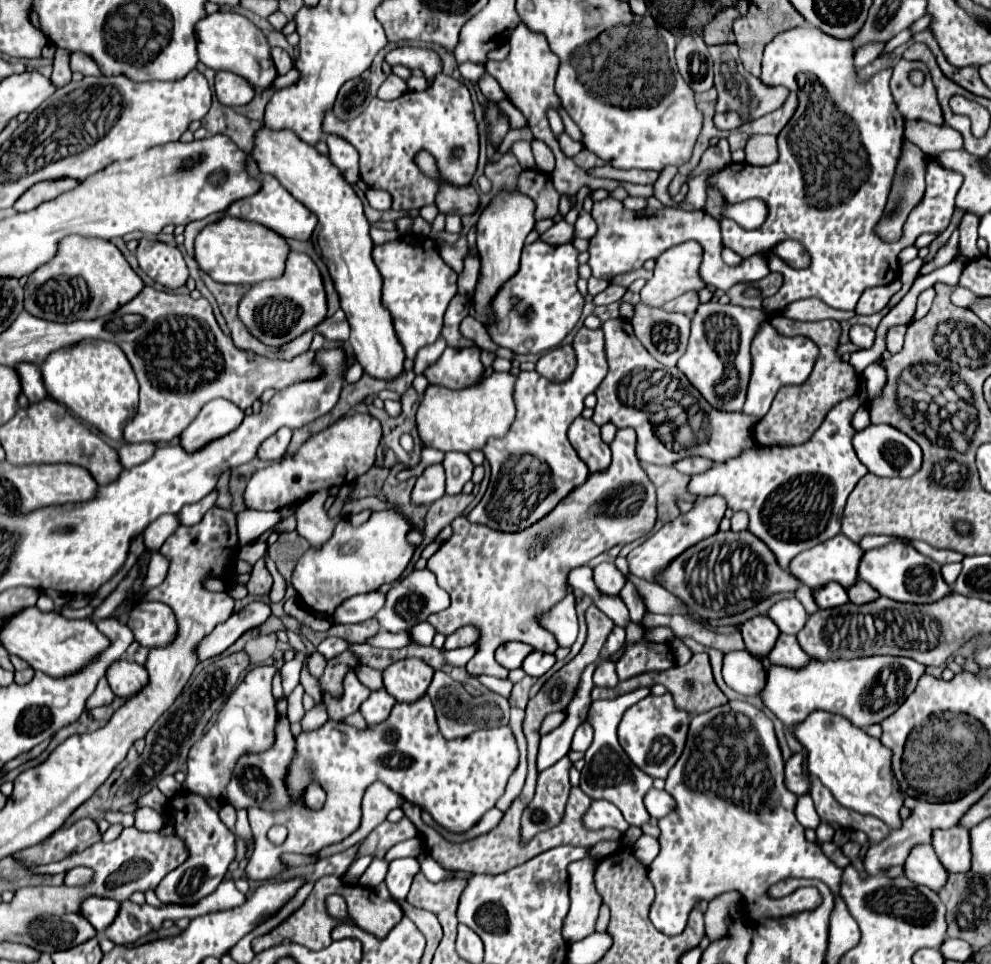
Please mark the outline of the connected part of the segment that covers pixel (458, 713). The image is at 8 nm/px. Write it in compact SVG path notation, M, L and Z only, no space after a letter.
M435 670L435 676L431 680L431 686L429 686L427 694L431 696L431 702L435 706L439 730L449 740L451 738L465 738L465 736L473 734L475 732L475 722L479 722L485 728L489 728L489 726L507 726L507 722L509 722L509 702L505 698L501 698L497 694L471 696L471 694L465 692L465 688L459 682L455 682L443 670Z

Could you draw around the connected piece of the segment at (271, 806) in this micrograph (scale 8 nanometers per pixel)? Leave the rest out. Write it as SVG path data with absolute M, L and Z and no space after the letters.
M279 718L275 724L275 742L269 750L259 752L259 754L243 754L235 768L233 776L227 784L227 804L233 808L249 808L249 806L259 806L265 810L279 810L289 804L287 790L283 786L283 776L285 776L285 766L289 766L289 758L293 758L295 750L295 738L289 730L289 720Z

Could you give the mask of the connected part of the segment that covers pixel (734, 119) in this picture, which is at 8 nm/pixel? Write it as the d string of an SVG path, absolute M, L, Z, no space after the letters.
M723 112L723 114L715 114L715 126L719 130L735 130L743 124L743 118L737 112Z

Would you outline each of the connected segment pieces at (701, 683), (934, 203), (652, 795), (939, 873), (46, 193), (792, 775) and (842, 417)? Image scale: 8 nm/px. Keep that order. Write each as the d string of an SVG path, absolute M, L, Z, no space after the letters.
M703 652L703 654L697 654L697 674L673 674L673 668L669 670L663 670L663 672L645 672L645 674L639 674L639 676L633 676L625 682L619 682L617 688L593 688L593 698L617 698L621 694L627 694L631 690L637 690L641 686L653 686L653 684L663 684L673 700L675 700L675 706L681 708L681 710L687 710L687 712L693 712L693 714L701 714L701 712L707 712L711 708L717 708L717 706L723 706L727 702L725 694L717 688L715 680L713 680L713 674L711 674L711 664L709 664L709 656Z
M929 158L925 182L929 190L929 232L943 232L955 212L955 196L963 184L963 176Z
M651 788L645 796L645 808L649 810L649 816L651 818L663 818L665 814L669 814L673 810L675 802L673 802L673 796L669 796L665 790L655 790Z
M929 844L911 848L903 864L903 874L911 882L923 884L935 892L945 886L947 878L947 870L941 866L941 862L937 862L937 854L933 854L933 848Z
M63 178L63 180L55 180L55 182L39 182L37 186L31 186L31 190L27 190L15 204L15 212L27 212L27 210L33 210L35 206L51 200L51 198L57 198L59 194L75 188L79 182L75 180L69 180L69 178Z
M793 754L785 764L785 778L791 792L803 796L811 790L811 778L803 772L803 754Z
M859 396L841 400L829 410L819 430L811 436L811 440L799 446L789 446L789 448L753 446L749 450L743 450L741 456L733 460L713 464L711 470L691 478L689 492L695 496L721 494L733 512L739 512L739 510L747 512L749 532L753 532L759 540L763 540L769 546L769 550L775 554L779 566L787 570L787 564L791 562L791 558L795 558L795 554L799 554L801 550L813 548L817 542L825 542L833 538L841 530L841 514L843 514L847 496L857 486L857 482L867 474L865 466L861 466L851 446L851 438L855 434L851 426L851 418L859 406L861 406Z

